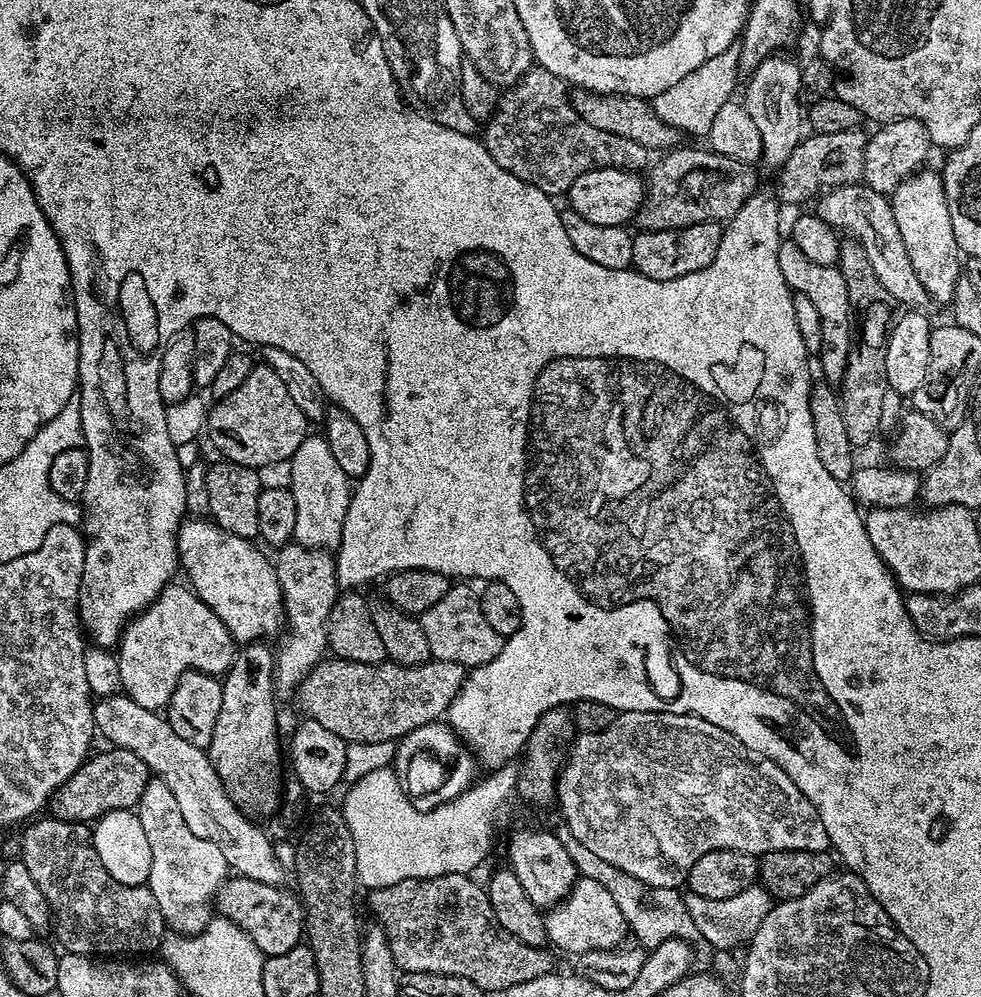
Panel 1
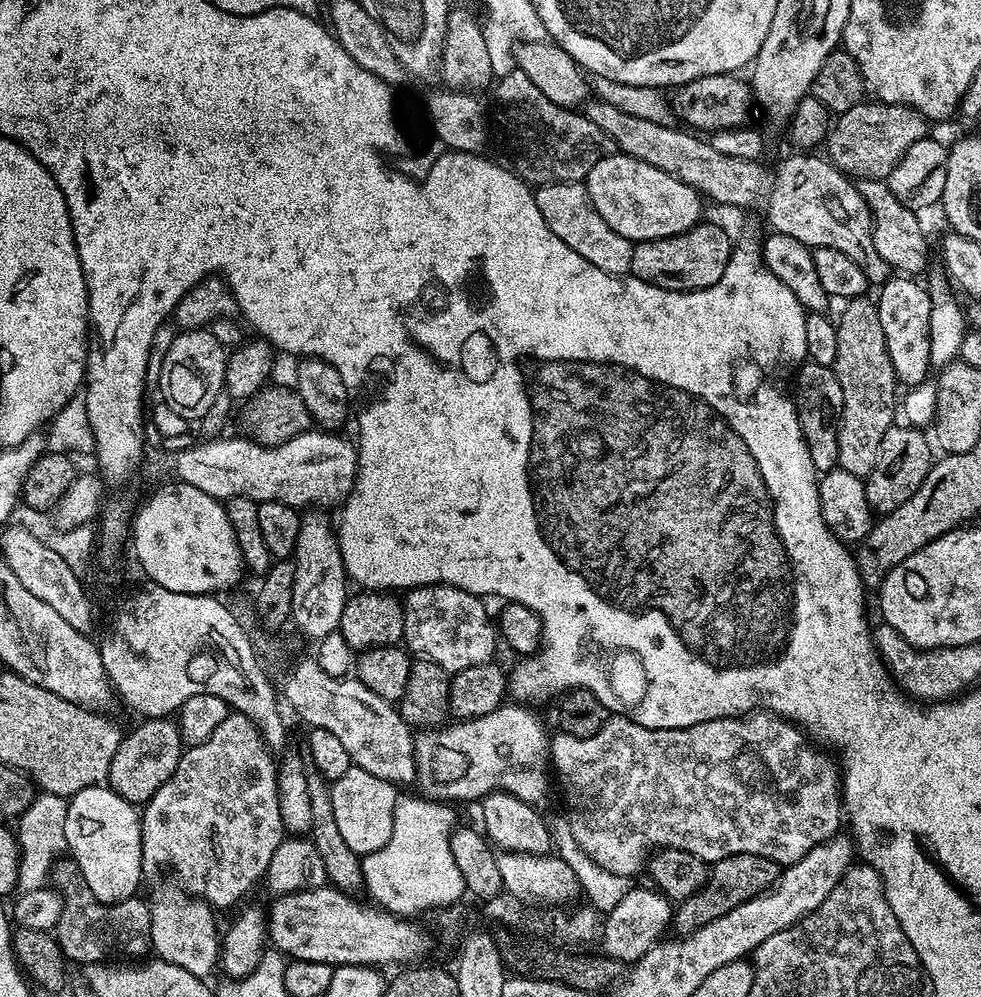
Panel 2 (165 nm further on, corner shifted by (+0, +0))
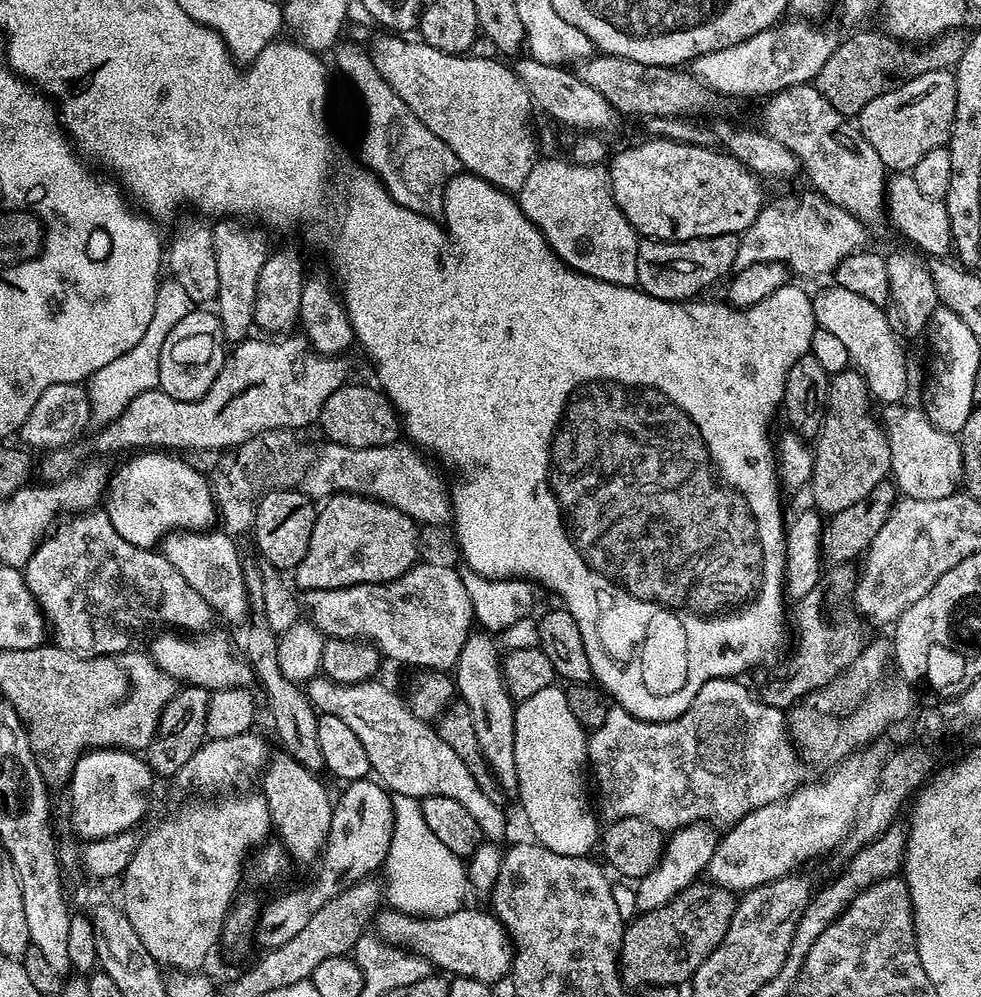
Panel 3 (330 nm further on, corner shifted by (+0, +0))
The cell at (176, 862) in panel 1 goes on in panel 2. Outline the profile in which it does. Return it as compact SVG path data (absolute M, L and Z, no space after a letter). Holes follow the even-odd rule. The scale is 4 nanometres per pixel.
M177 890L162 893L156 901L151 901L150 907L150 948L159 959L180 966L201 978L208 978L212 971L217 971L221 937L218 928L216 932L217 913L212 905Z

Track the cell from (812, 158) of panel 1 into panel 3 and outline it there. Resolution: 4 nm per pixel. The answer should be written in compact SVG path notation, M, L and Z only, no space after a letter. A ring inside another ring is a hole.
M948 70L927 72L913 80L905 80L902 86L886 94L878 94L874 102L866 102L858 117L858 131L874 150L878 150L885 169L904 174L918 166L918 161L930 154L930 150L947 145L954 126L955 101L955 75Z

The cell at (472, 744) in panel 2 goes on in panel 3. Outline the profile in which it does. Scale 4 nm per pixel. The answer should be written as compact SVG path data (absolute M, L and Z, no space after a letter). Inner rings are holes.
M553 686L551 688L543 688L538 690L538 694L534 694L530 698L519 701L516 704L516 717L514 718L514 762L518 770L518 797L520 796L520 804L524 807L524 812L528 815L528 824L534 831L540 832L538 842L544 848L554 850L554 854L566 854L567 856L588 856L591 848L597 847L598 841L602 835L601 825L596 825L598 821L597 813L588 805L588 788L584 785L584 772L586 776L586 761L588 759L588 742L586 739L586 730L578 722L578 718L574 718L574 714L570 714L570 706L566 702L566 694L564 688Z

